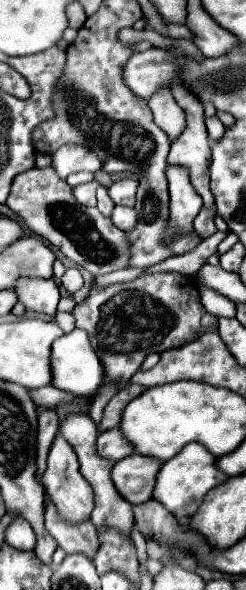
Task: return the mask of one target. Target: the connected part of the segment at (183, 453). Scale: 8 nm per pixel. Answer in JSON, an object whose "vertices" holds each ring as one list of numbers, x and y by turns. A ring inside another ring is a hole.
{"vertices":[[188,443,186,447,180,449,178,455,174,455,172,459,168,459,160,467,160,471,156,475,156,485,154,485,154,495,152,497,156,501,160,501,178,519,180,517,190,519,198,511,198,507,202,505,204,495,212,487,216,487,218,483,226,481,226,477,228,477,228,475,222,475,222,471,218,471,214,467,214,461,216,461,216,457,212,457,202,445]]}

